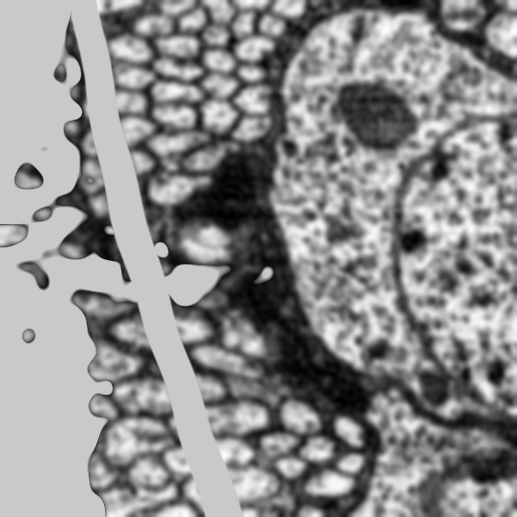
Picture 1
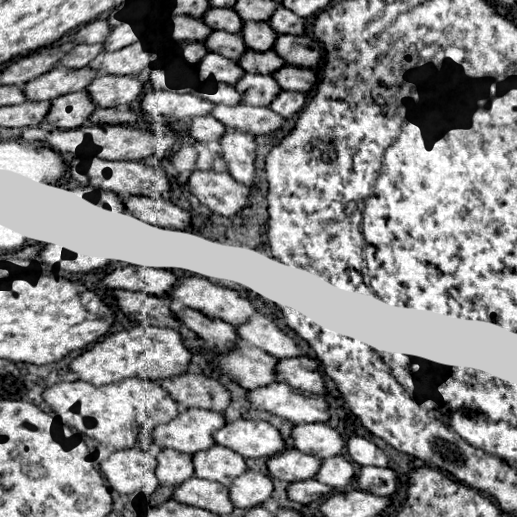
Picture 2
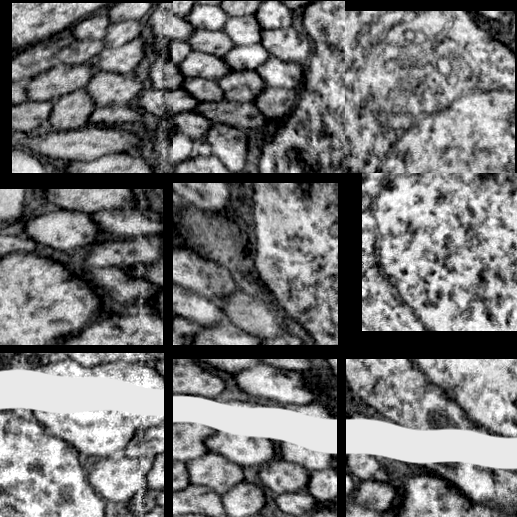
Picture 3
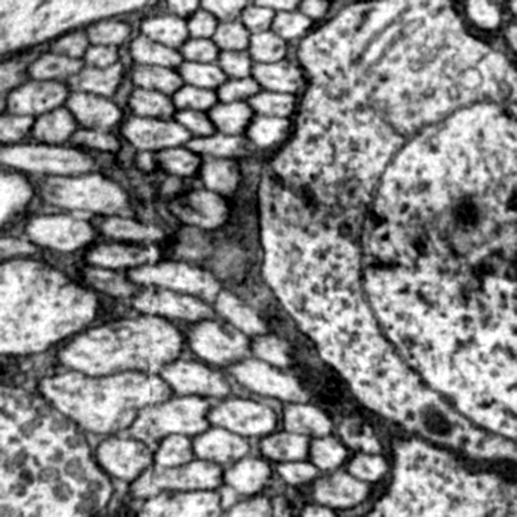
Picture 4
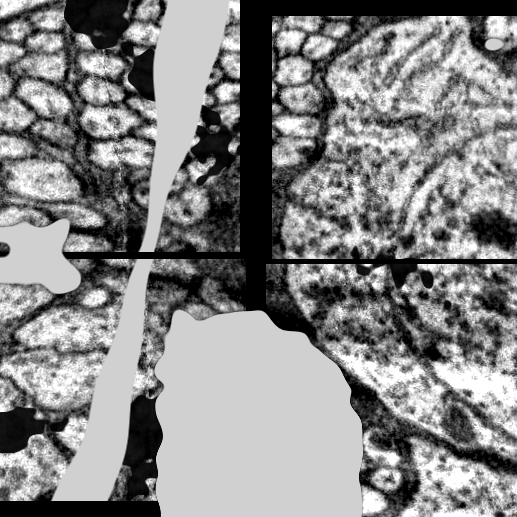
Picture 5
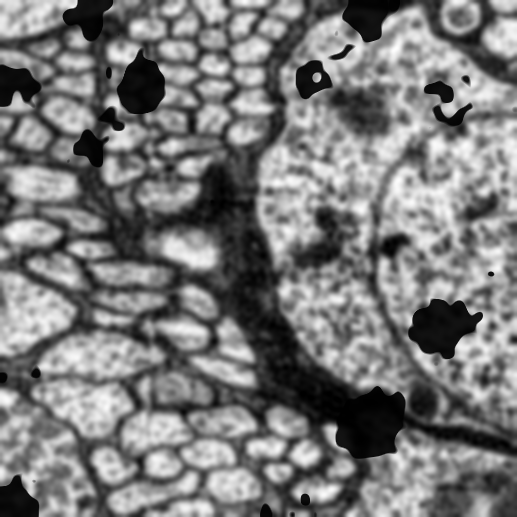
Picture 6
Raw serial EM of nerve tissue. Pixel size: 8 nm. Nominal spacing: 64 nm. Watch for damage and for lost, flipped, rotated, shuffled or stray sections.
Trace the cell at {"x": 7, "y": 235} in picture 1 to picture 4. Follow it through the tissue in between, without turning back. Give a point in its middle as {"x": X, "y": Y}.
{"x": 58, "y": 233}

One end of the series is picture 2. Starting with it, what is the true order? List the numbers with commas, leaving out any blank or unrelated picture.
2, 3, 4, 5, 6, 1

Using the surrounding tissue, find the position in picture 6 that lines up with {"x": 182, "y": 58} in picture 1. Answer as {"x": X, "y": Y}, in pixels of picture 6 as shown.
{"x": 168, "y": 62}

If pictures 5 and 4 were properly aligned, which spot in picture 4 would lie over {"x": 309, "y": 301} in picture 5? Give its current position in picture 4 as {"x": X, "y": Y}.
{"x": 288, "y": 292}

